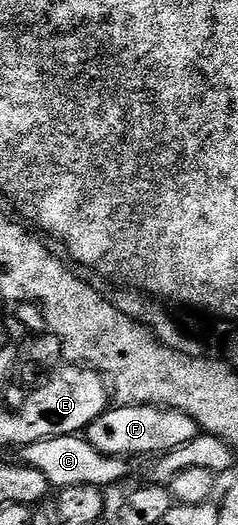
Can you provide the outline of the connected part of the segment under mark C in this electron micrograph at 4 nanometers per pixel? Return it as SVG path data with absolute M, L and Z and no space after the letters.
M62 435L61 437L47 437L38 439L38 443L30 443L19 450L21 462L46 475L49 486L59 491L66 487L82 487L83 485L98 485L109 487L124 481L128 477L127 457L111 457L98 451L84 435Z

